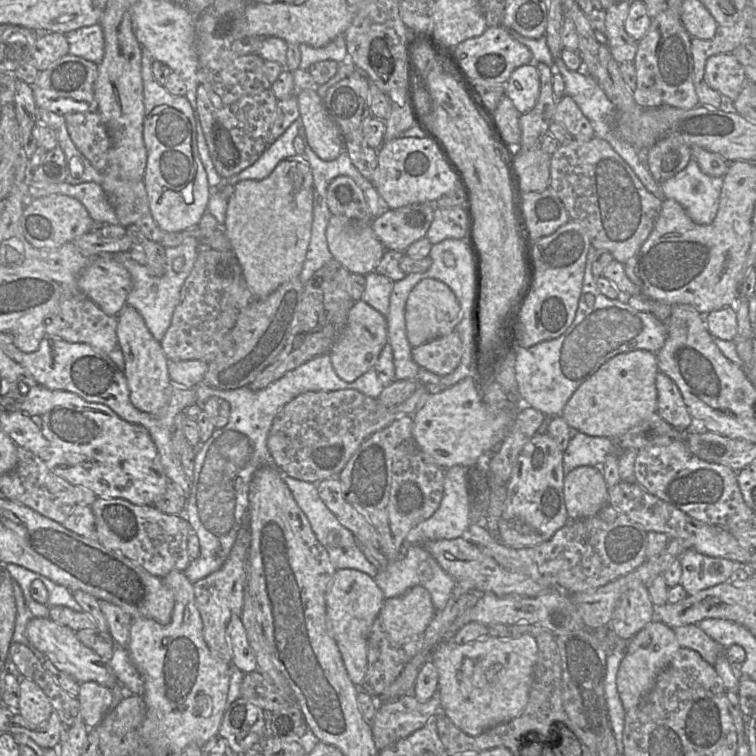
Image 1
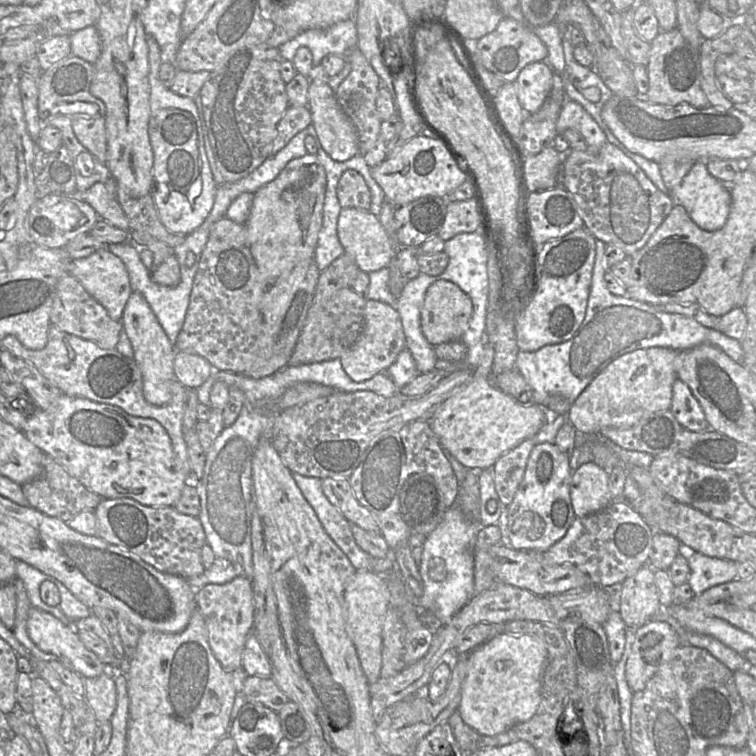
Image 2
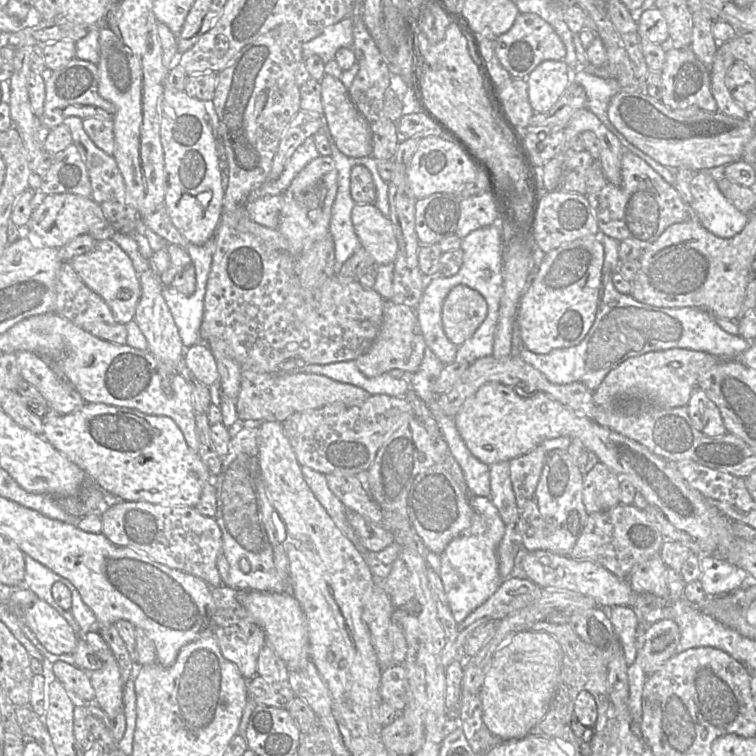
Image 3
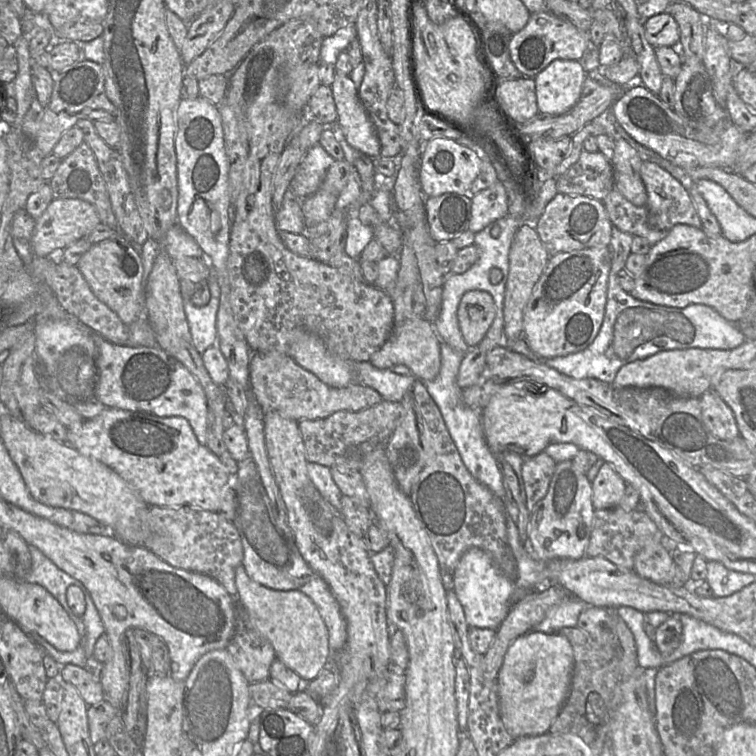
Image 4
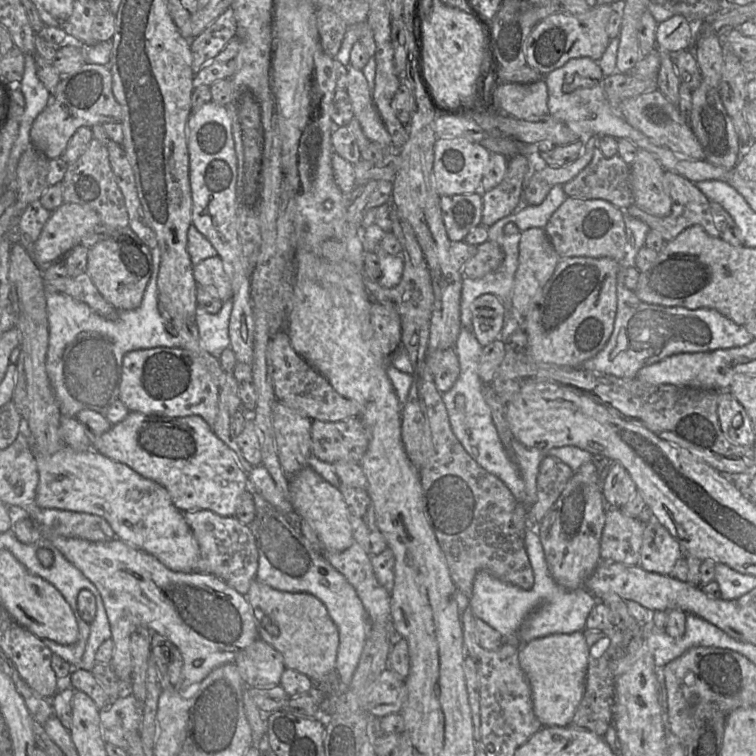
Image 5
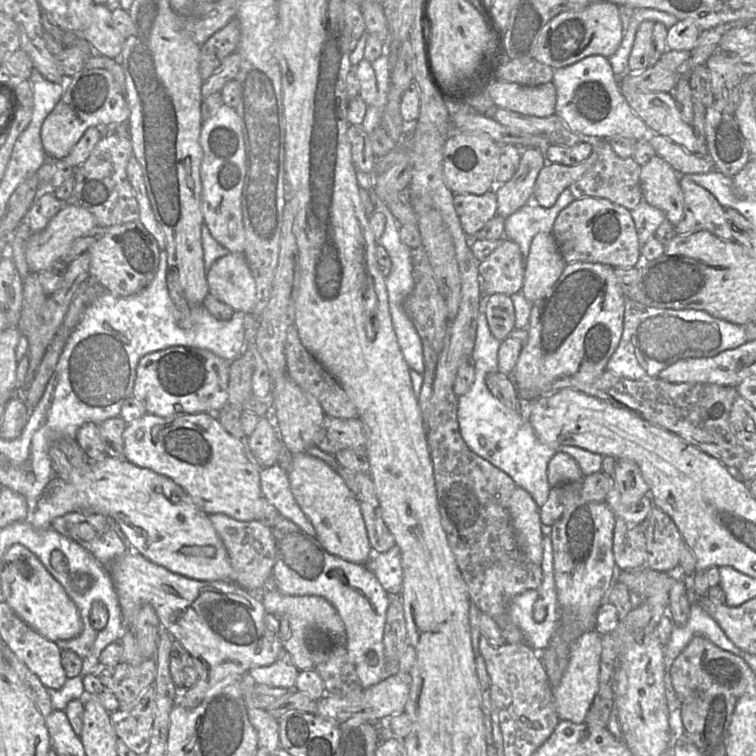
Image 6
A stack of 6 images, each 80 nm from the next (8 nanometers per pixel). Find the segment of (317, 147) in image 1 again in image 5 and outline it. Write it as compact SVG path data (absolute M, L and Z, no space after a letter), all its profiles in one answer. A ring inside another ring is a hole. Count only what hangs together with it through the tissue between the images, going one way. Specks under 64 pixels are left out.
M346 65L348 71L347 94L354 119L356 119L369 141L388 146L390 136L374 107L372 92L361 69Z

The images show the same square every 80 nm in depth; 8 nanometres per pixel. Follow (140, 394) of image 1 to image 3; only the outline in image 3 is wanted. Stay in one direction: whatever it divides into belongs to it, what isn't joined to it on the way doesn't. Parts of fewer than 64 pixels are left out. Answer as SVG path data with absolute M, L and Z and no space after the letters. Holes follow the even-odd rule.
M150 267L139 276L141 285L141 296L136 307L133 321L137 324L145 336L149 351L156 359L159 373L164 380L169 380L178 372L178 364L186 350L179 335L179 330L174 322L172 314L162 296L162 290L165 287L160 279Z

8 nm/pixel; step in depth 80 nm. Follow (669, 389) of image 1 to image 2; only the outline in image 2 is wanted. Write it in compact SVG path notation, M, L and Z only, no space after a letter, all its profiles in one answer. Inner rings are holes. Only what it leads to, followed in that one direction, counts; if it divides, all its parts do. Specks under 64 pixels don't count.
M677 379L672 387L672 401L669 411L682 427L693 432L710 430L705 414L690 388Z

